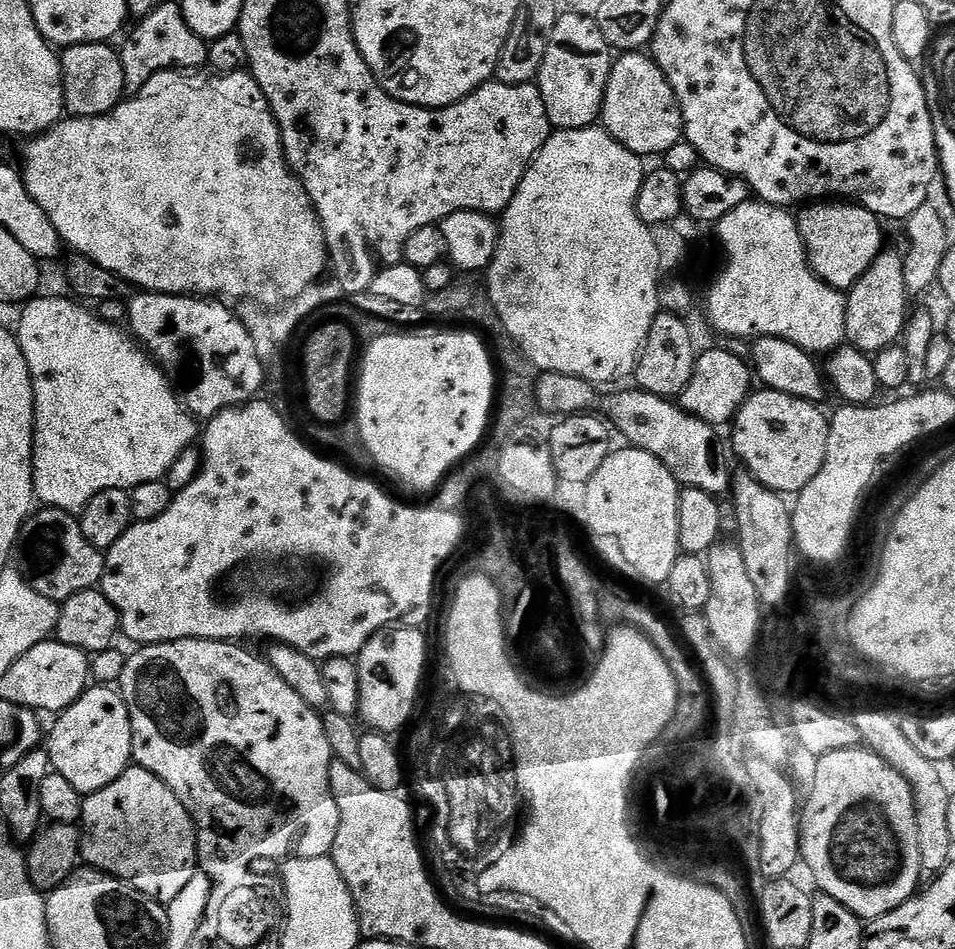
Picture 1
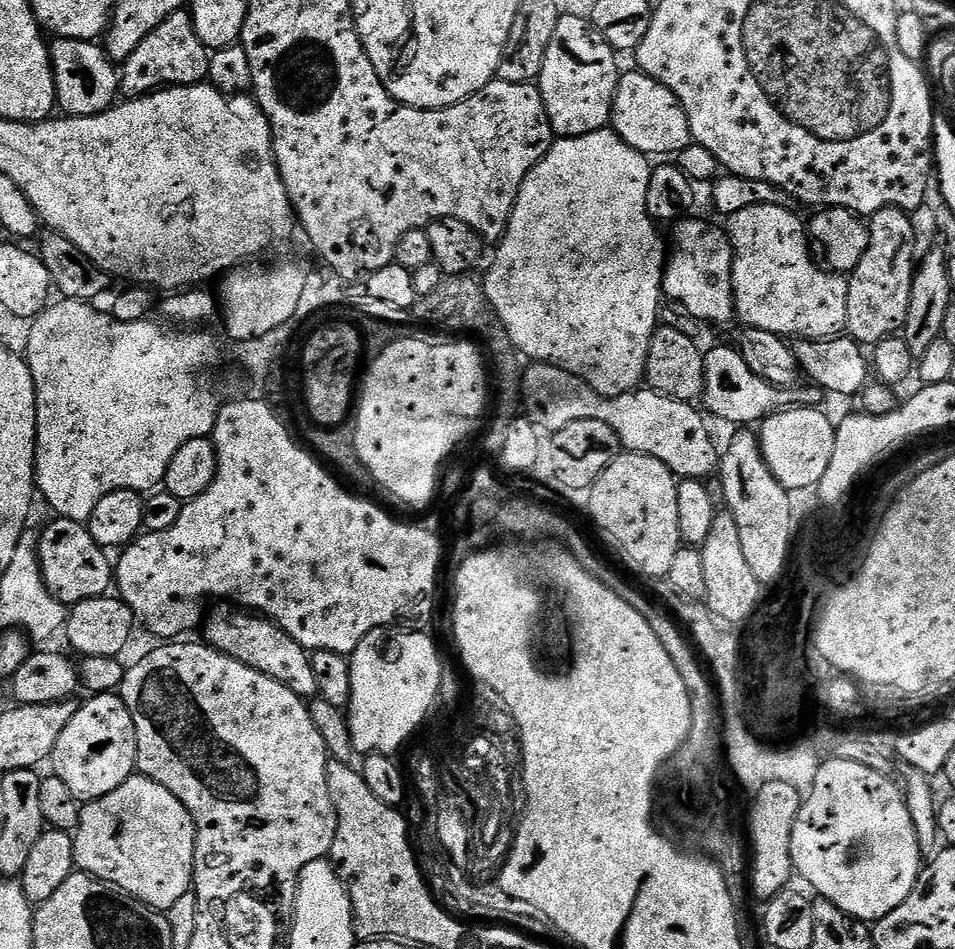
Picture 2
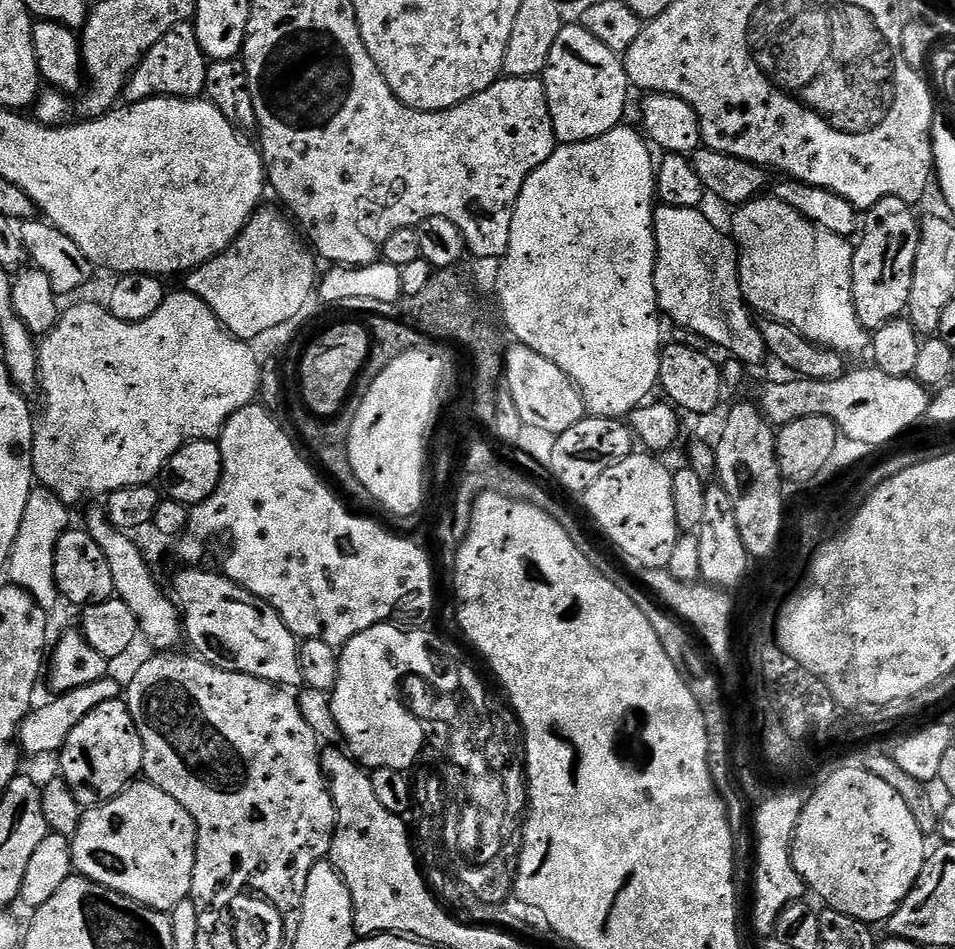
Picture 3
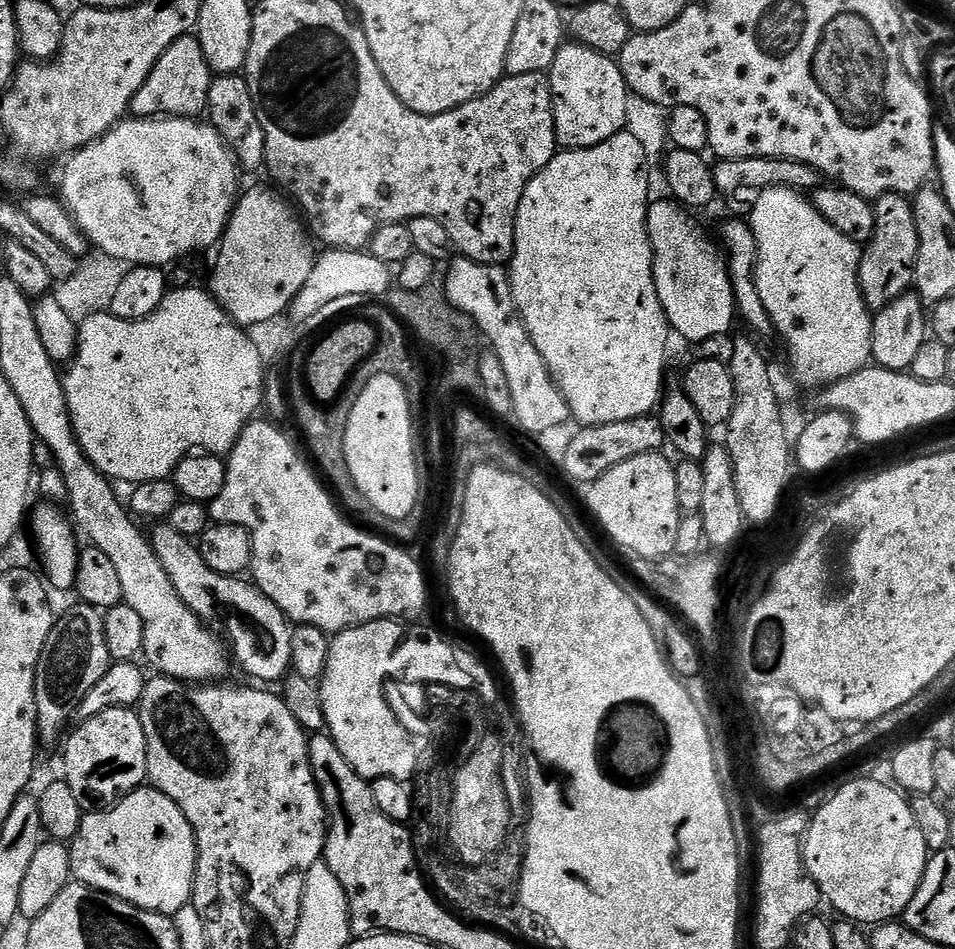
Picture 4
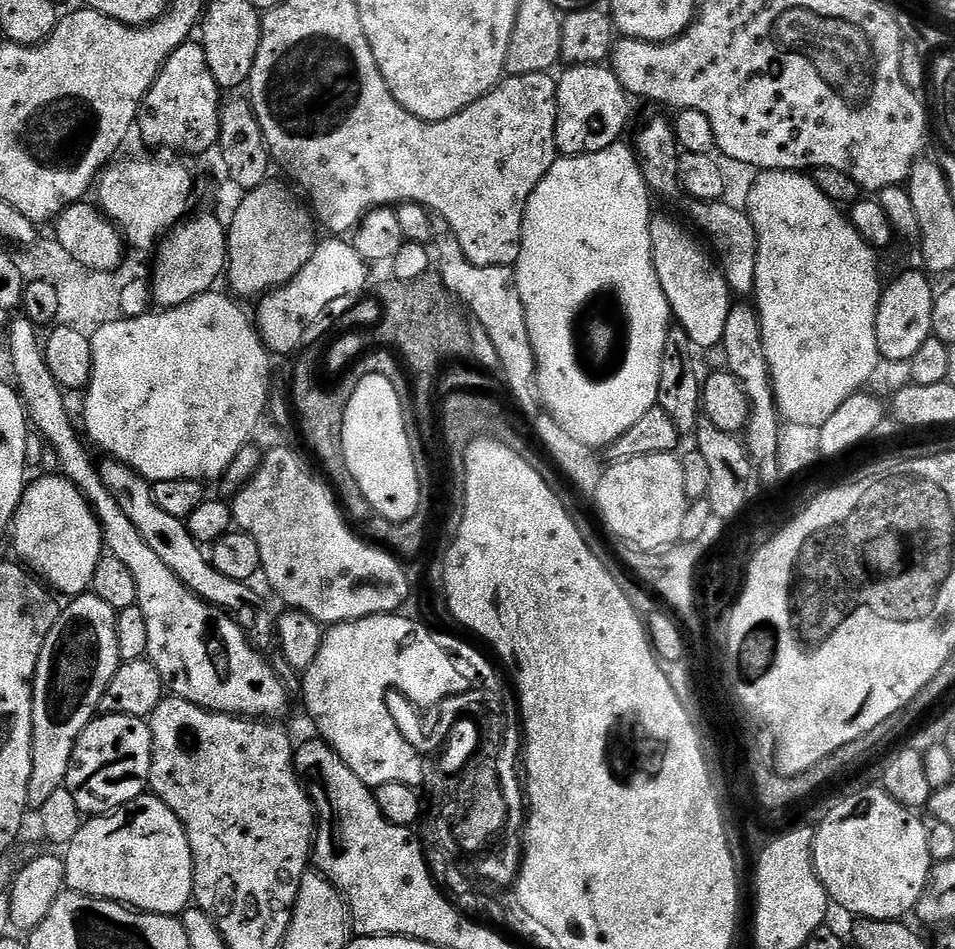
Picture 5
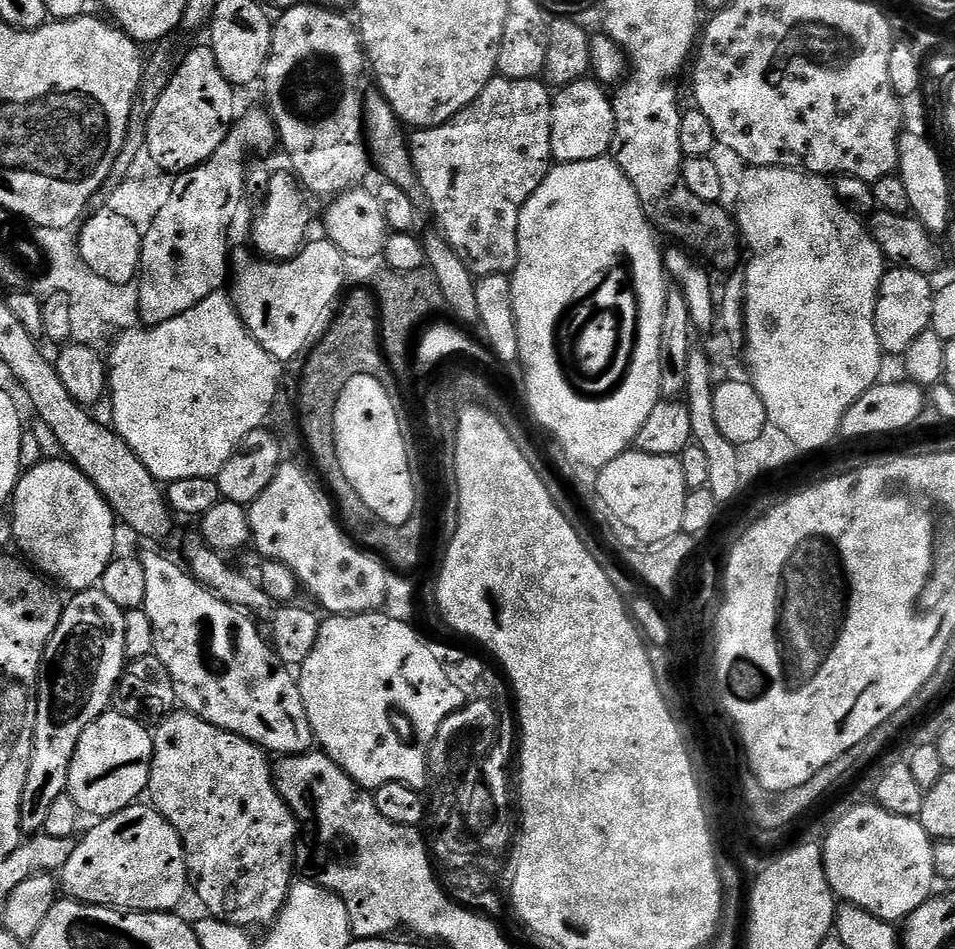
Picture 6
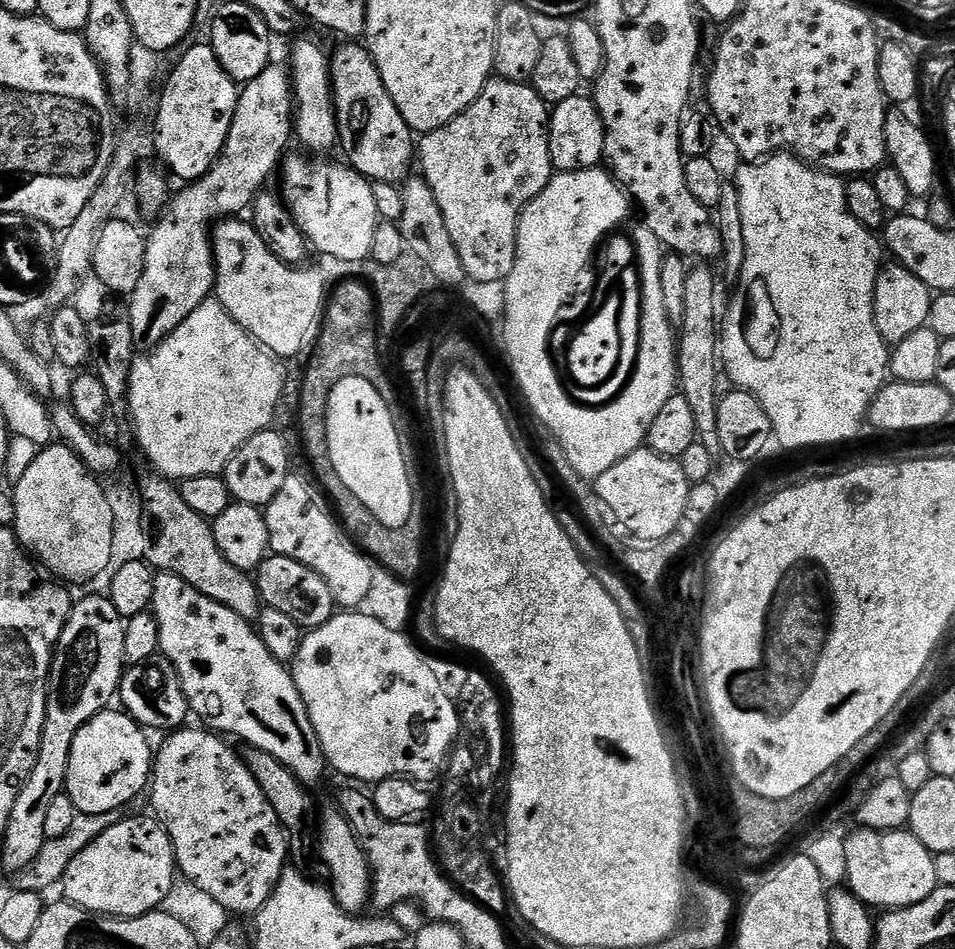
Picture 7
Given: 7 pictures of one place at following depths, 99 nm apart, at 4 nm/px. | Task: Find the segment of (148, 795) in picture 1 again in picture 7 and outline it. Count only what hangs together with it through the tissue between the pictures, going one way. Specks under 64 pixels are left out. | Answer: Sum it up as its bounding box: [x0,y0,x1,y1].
[62,816,177,920]

